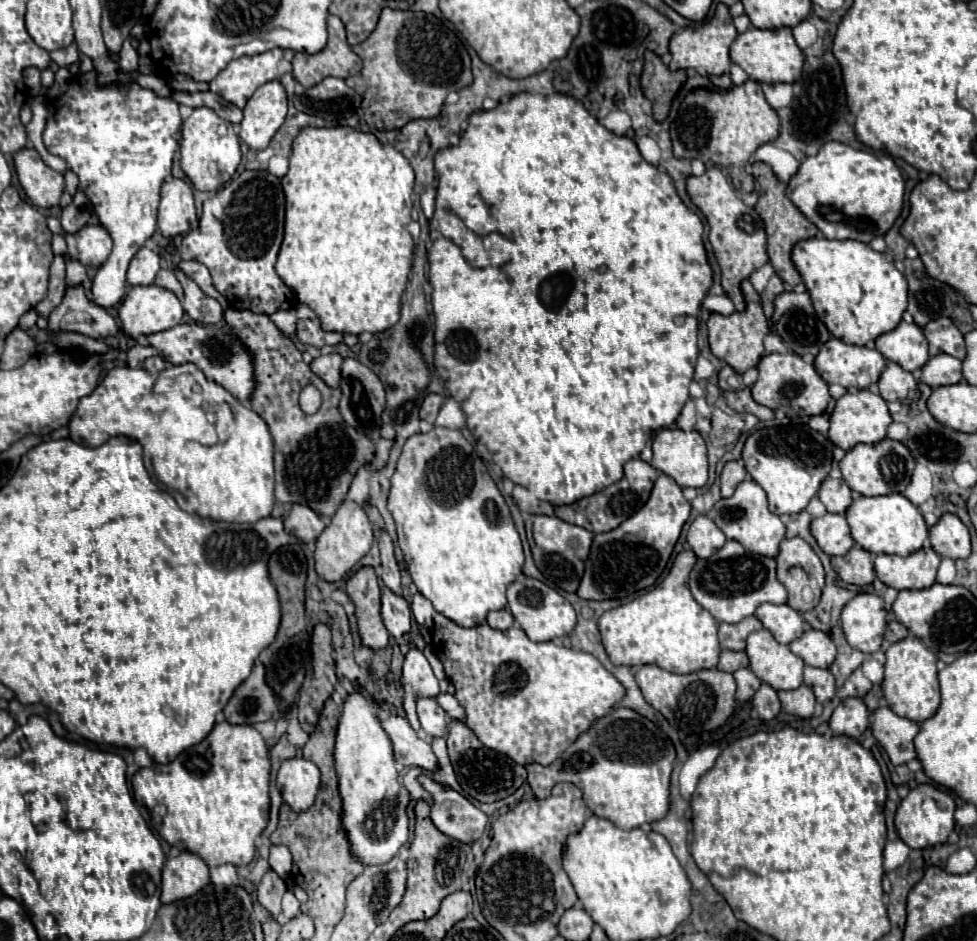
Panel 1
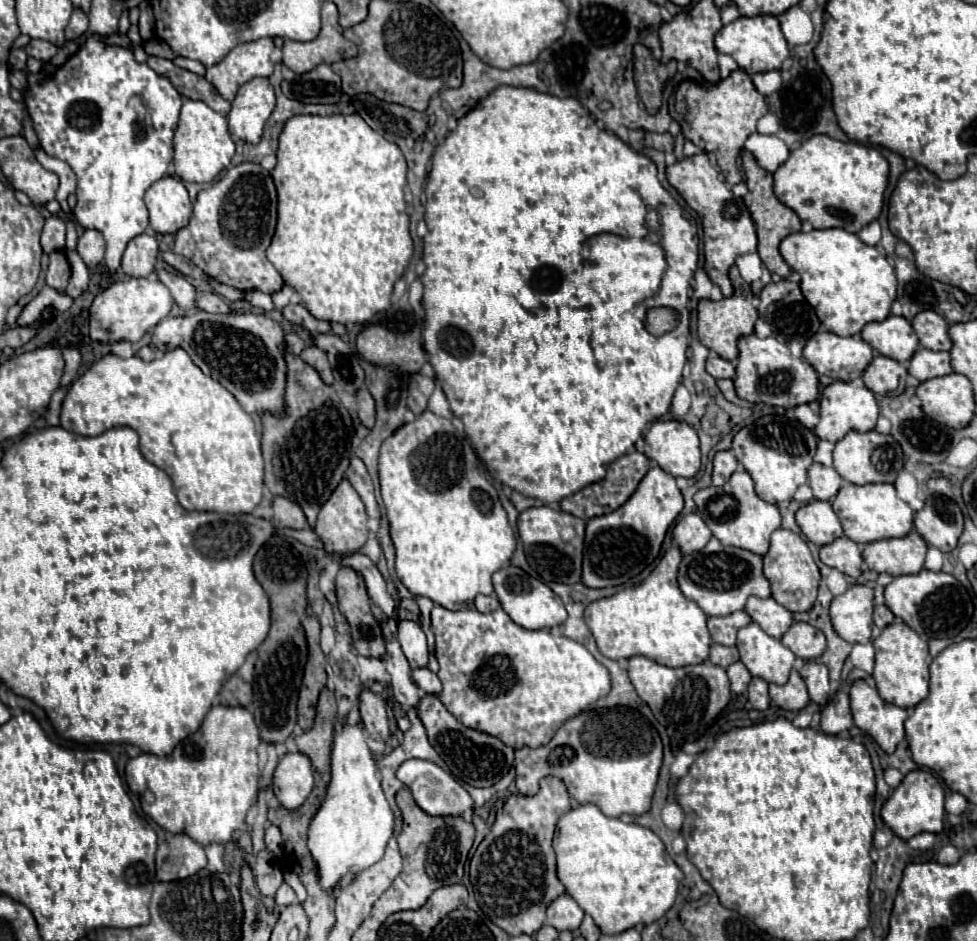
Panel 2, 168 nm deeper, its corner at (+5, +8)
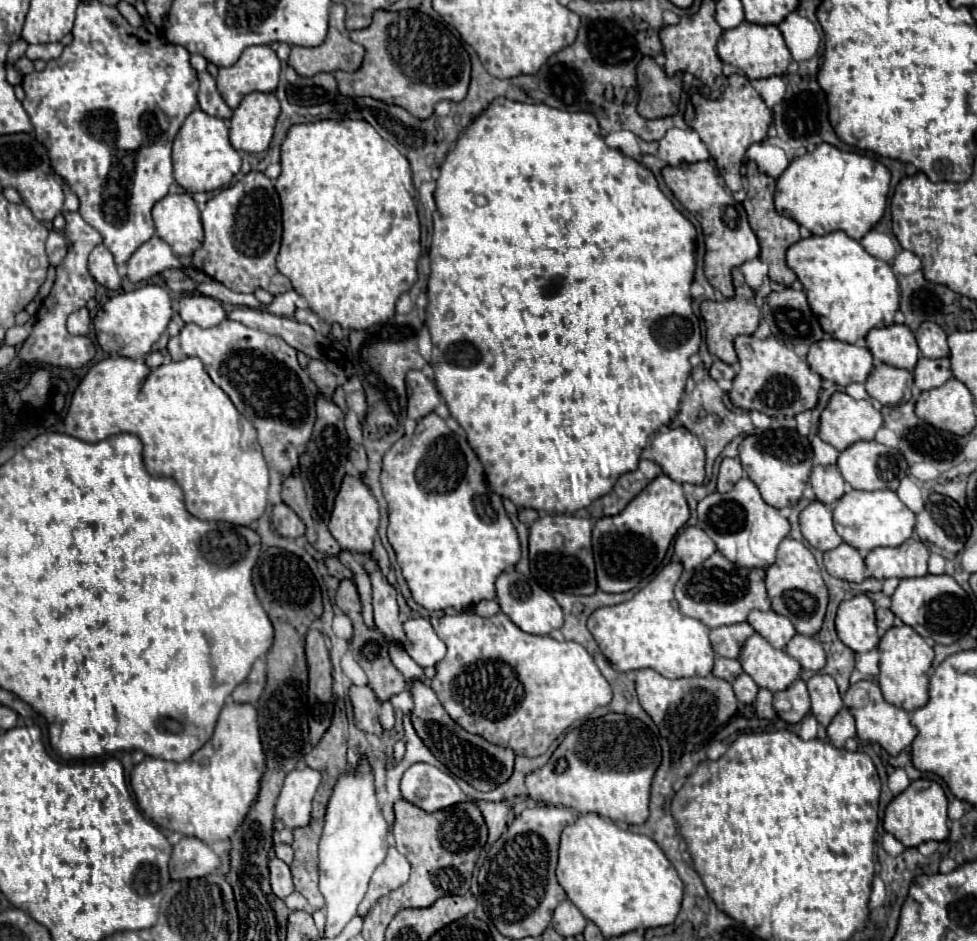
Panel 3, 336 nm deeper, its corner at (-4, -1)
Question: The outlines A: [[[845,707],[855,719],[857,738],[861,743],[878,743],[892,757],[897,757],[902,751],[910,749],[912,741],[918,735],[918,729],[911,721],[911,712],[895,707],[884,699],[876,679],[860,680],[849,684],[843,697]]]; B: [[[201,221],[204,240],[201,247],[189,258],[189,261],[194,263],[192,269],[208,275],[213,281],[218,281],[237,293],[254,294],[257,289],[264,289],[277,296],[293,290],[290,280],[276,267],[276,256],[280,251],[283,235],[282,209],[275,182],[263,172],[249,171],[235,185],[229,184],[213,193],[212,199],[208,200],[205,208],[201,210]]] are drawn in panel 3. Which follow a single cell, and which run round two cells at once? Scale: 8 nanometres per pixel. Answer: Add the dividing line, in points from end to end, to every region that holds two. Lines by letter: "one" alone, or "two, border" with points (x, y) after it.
A: one
B: one

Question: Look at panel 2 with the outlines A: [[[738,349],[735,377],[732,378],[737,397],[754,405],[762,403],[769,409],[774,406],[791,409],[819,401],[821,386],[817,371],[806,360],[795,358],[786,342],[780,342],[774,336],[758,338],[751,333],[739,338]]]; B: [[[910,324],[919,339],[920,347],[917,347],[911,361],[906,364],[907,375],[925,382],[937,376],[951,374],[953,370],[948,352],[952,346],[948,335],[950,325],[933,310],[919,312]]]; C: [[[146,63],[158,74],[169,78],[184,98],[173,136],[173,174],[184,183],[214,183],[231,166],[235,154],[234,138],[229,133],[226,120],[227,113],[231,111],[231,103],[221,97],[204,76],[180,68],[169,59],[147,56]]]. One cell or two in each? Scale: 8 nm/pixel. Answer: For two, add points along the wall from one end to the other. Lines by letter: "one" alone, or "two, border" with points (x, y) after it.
A: one
B: two, border (920, 347), (934, 350), (947, 351)
C: two, border (184, 98), (200, 99), (212, 109), (225, 116)

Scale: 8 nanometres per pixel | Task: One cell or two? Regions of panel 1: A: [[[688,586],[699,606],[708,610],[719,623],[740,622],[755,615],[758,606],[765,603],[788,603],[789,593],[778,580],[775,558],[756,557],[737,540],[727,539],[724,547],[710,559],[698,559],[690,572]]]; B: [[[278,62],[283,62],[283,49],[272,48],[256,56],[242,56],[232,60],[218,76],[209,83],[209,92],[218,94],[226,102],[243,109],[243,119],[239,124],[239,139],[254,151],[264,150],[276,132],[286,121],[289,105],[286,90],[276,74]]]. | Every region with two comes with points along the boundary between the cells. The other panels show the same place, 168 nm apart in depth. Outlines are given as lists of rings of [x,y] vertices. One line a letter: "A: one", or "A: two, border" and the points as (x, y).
A: one
B: two, border (277, 78), (263, 83), (244, 103), (243, 108)

